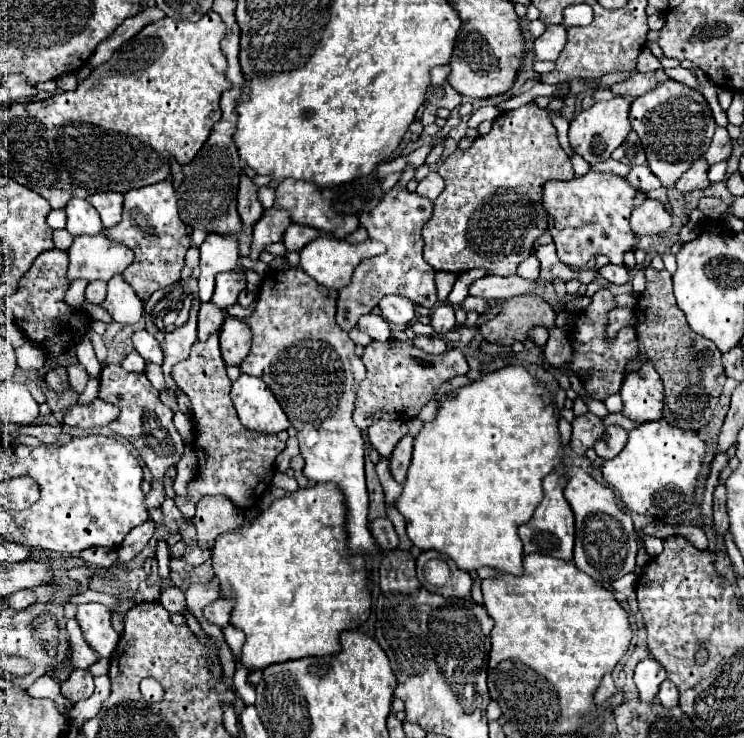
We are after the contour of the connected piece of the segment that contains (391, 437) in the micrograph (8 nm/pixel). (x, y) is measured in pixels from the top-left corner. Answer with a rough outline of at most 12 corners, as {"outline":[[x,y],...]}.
{"outline":[[376,421],[368,439],[380,457],[390,457],[408,433],[406,421]]}

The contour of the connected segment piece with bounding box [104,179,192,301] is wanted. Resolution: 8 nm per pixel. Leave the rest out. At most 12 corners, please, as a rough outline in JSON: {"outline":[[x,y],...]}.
{"outline":[[170,179],[126,193],[104,231],[136,259],[142,301],[180,279],[192,247]]}

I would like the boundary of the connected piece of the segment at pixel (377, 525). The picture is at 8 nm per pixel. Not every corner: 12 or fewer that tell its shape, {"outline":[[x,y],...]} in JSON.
{"outline":[[382,517],[370,523],[380,549],[398,547],[398,535],[390,519]]}

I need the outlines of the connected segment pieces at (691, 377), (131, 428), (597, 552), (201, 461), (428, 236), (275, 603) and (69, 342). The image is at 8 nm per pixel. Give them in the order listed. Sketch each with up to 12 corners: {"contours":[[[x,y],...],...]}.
{"contours":[[[646,267],[638,345],[666,385],[664,417],[700,431],[726,381],[690,329],[672,275]],[[104,365],[108,427],[152,473],[146,507],[166,499],[164,473],[184,453],[174,411],[144,373]],[[568,467],[574,563],[602,585],[636,567],[614,491]],[[218,333],[174,365],[190,397],[204,495],[250,509],[269,489],[276,435],[246,429],[230,399]],[[548,109],[498,115],[444,159],[434,271],[512,275],[572,163]],[[332,483],[216,539],[220,595],[264,669],[334,655],[370,615]],[[44,251],[6,307],[52,369],[48,389],[68,387],[56,357],[90,325],[64,295],[68,253]]]}

